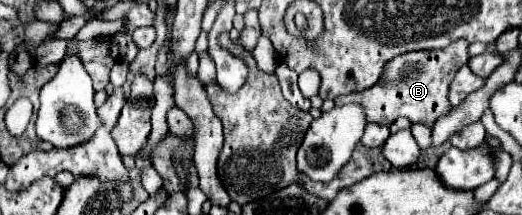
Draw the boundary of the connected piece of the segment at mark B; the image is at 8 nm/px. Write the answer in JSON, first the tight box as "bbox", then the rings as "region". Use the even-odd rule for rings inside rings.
{"bbox":[335,40,469,126],"region":[[[455,40],[447,48],[441,50],[423,50],[423,52],[407,52],[399,58],[393,58],[381,76],[381,80],[363,92],[353,92],[345,96],[337,96],[335,104],[359,102],[365,106],[367,120],[391,126],[397,118],[409,118],[411,122],[419,122],[425,126],[433,126],[435,118],[447,114],[451,110],[451,102],[447,98],[449,84],[453,82],[455,72],[469,62],[469,42]]]}

